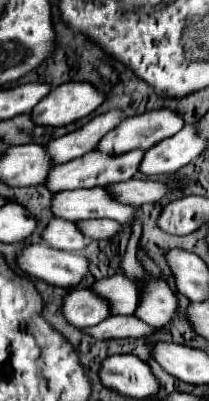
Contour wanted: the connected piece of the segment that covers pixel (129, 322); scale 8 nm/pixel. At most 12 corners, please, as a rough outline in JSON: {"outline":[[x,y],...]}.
{"outline":[[114,316],[86,334],[94,338],[152,338],[140,318]]}

